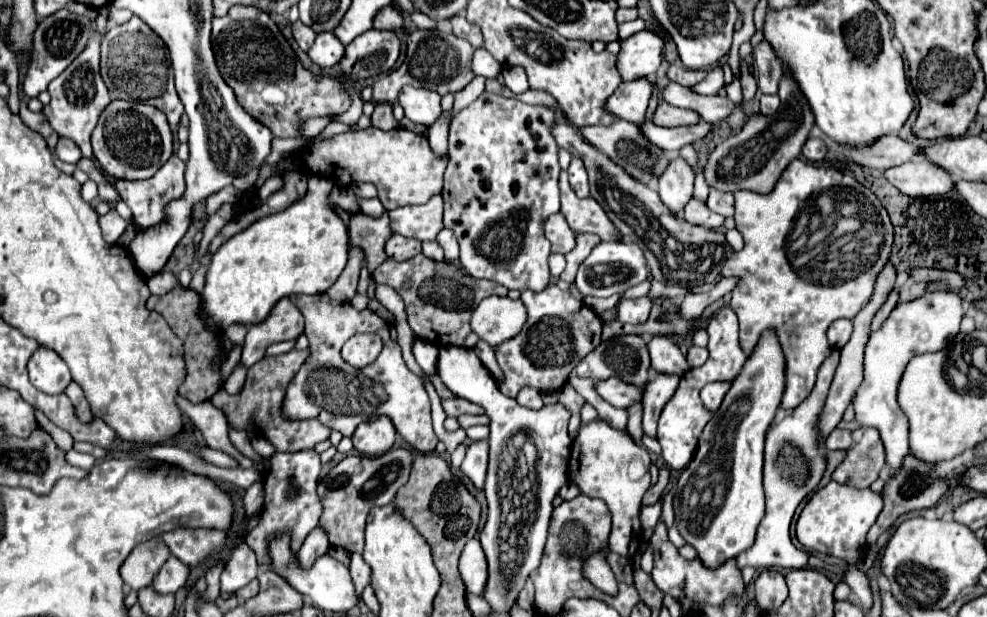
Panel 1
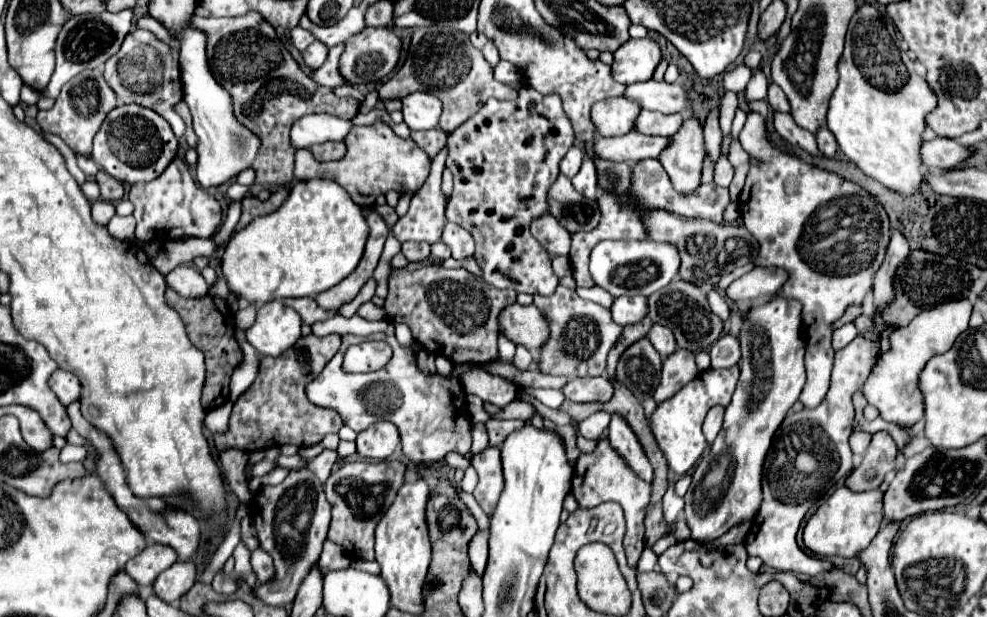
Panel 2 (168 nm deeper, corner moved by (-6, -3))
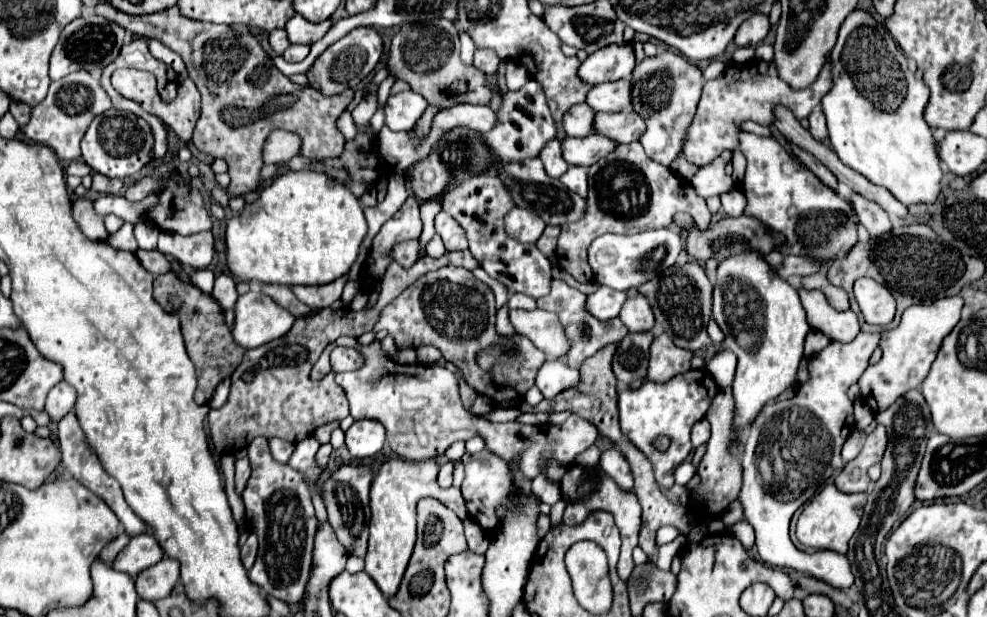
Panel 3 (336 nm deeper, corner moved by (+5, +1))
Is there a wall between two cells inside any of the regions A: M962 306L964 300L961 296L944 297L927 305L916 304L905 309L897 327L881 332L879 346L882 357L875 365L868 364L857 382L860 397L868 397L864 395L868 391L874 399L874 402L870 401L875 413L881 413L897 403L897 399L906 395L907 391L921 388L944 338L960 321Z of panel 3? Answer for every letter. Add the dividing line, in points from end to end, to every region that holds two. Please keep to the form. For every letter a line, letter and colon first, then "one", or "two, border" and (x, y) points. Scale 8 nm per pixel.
A: one

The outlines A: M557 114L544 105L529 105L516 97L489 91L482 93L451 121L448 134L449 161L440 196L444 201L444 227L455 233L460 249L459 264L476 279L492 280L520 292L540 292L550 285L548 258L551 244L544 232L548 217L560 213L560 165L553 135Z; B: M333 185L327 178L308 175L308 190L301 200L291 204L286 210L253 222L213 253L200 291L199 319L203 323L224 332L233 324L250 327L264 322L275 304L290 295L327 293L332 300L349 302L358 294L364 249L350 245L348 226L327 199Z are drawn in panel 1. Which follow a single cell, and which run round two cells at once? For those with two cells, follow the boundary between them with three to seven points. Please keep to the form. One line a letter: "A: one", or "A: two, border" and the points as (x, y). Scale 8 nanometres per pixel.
A: one
B: two, border (351, 246), (347, 251), (345, 266), (326, 292)

